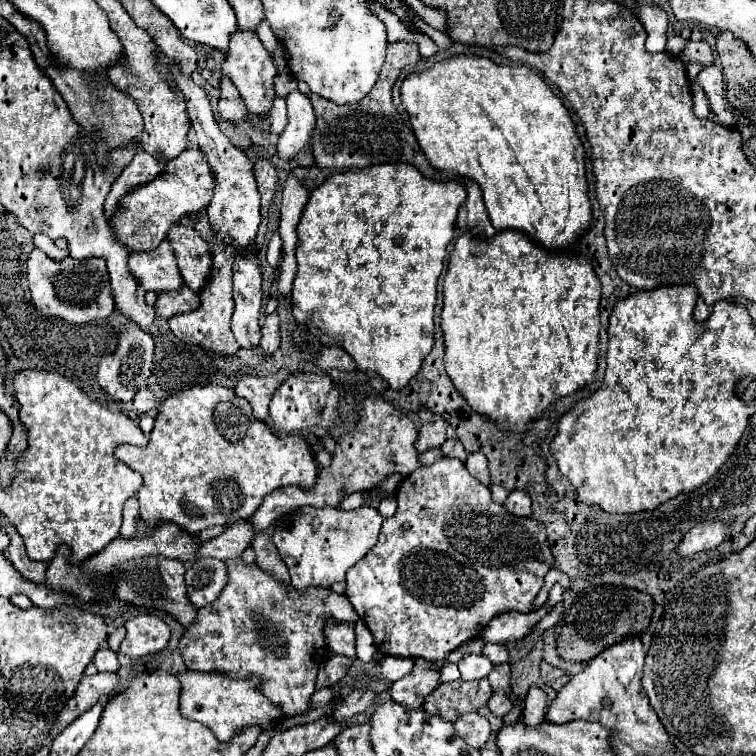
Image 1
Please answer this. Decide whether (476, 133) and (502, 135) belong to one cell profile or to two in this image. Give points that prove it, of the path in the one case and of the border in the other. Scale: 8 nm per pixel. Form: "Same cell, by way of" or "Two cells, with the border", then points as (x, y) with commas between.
Same cell, by way of (489, 135)

